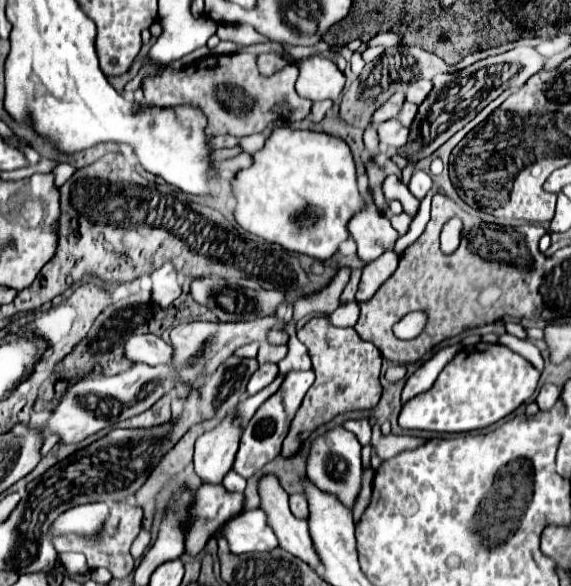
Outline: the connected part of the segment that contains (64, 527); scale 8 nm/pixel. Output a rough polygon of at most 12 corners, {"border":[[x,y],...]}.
{"border":[[108,503],[72,507],[54,533],[98,533]]}

